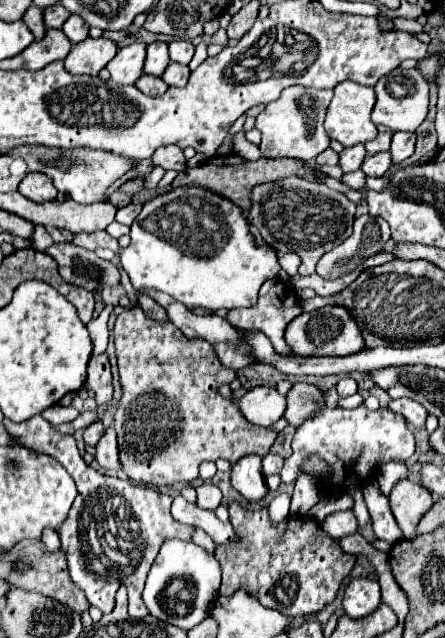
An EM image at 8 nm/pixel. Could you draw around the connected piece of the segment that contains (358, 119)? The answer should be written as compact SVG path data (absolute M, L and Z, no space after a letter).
M343 81L333 89L333 101L327 109L325 117L325 131L331 139L339 141L343 147L351 147L357 143L367 143L377 137L377 127L371 121L371 109L375 105L375 91L373 87L365 87L353 81Z

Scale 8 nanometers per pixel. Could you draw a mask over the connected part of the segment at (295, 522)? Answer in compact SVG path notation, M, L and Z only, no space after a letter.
M239 503L229 505L231 525L235 527L235 533L239 537L239 543L231 545L217 545L215 559L221 565L223 579L221 579L221 595L231 595L235 589L245 589L247 593L255 595L265 607L283 611L291 617L301 617L307 613L321 611L327 603L331 603L337 597L337 591L343 583L343 579L353 571L357 557L349 555L341 549L339 541L335 541L315 523L305 517L287 517L279 525L271 525L267 509L243 509Z

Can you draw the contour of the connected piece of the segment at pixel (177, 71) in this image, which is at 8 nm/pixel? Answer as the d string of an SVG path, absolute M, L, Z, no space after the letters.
M171 63L161 79L167 81L167 85L171 85L171 87L185 87L187 79L189 79L189 67Z

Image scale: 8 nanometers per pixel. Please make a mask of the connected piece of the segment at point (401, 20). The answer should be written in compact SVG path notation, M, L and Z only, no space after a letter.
M395 17L395 19L389 19L389 23L393 25L393 29L403 29L403 31L425 31L421 23L417 23L415 19L405 19L405 17Z

